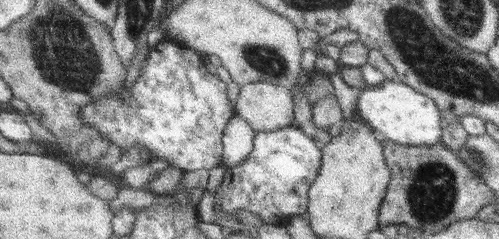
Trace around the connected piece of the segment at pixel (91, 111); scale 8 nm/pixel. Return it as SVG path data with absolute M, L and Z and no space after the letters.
M162 40L149 49L148 59L143 65L133 87L123 89L113 97L103 97L97 103L81 107L81 116L85 124L101 130L111 138L111 143L119 145L125 151L132 146L143 146L157 159L167 161L170 166L178 167L186 172L213 169L223 164L223 136L229 121L233 119L236 108L233 108L227 95L227 82L215 73L205 69L205 61L198 57L195 50L187 48L175 41Z

